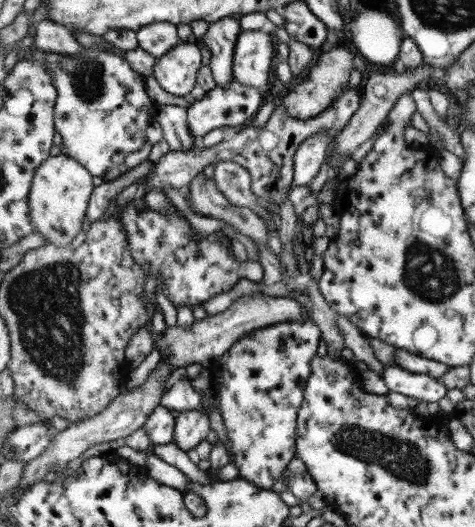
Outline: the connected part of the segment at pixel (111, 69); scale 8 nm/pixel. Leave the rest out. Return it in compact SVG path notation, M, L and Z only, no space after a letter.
M84 48L78 54L49 53L47 50L32 50L24 58L45 62L47 70L54 77L58 91L55 104L55 128L61 135L66 155L80 161L94 176L102 177L112 164L112 156L120 152L138 152L146 142L147 130L156 121L157 102L147 92L147 83L143 74L136 72L123 57L96 48Z

